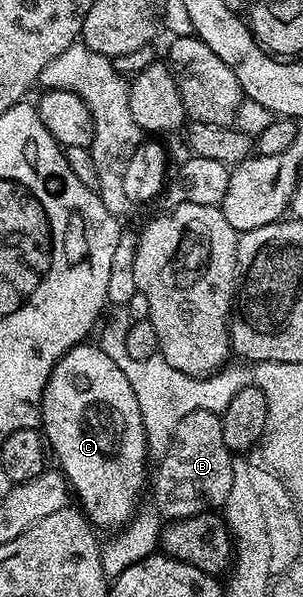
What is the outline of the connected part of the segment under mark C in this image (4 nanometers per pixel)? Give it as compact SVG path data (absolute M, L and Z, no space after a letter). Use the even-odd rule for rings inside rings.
M79 344L72 347L52 368L48 384L42 393L41 433L49 449L58 457L57 465L67 482L77 505L95 527L117 532L138 513L143 505L142 493L148 490L146 462L148 447L144 430L144 416L136 404L136 392L128 384L128 376L116 368L112 356L103 352L101 345Z

